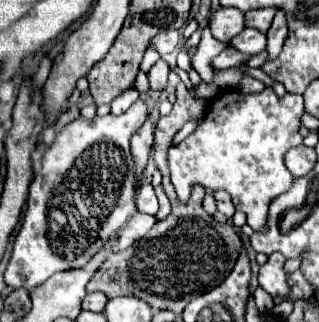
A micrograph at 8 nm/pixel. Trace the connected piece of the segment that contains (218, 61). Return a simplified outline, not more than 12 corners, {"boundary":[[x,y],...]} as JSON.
{"boundary":[[225,48],[211,60],[213,70],[227,70],[247,62],[251,56]]}

